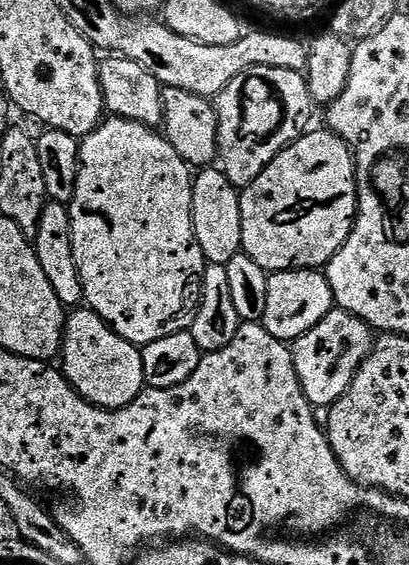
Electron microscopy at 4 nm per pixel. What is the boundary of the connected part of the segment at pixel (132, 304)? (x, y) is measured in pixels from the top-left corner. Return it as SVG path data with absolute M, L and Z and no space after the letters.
M110 116L103 119L92 134L81 137L78 145L78 177L76 178L76 194L68 205L72 218L72 254L76 258L76 270L80 270L80 282L82 283L82 299L85 307L91 308L113 332L120 334L135 346L141 346L148 342L156 342L156 338L164 338L172 331L174 319L182 312L186 304L186 287L190 284L190 276L197 277L206 269L208 261L200 250L200 242L196 242L194 233L194 219L192 218L192 194L194 193L194 181L190 165L176 154L176 150L155 129L140 122L132 122L128 118Z

